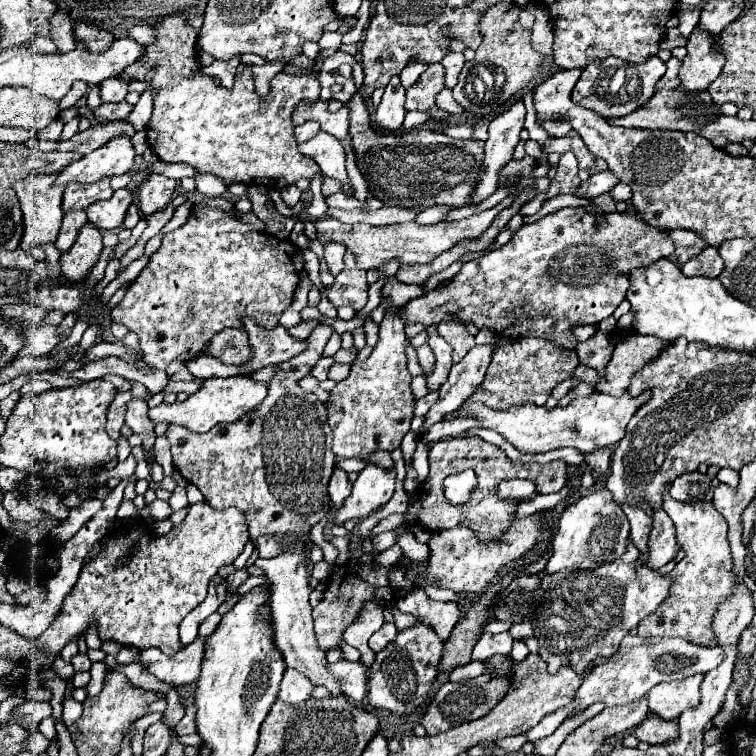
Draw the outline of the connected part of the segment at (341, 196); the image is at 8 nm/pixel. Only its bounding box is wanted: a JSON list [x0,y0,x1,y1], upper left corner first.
[325,192,363,210]

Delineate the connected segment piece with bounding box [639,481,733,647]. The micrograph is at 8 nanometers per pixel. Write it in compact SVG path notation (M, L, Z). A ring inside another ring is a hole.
M671 481L663 491L663 511L673 519L677 529L677 541L685 551L685 557L675 565L667 577L673 581L669 589L669 597L639 623L639 635L651 637L683 637L691 639L691 643L703 643L705 647L715 645L715 637L711 635L711 615L715 615L715 607L727 599L731 593L731 551L727 543L727 521L719 511L715 511L713 503L705 505L687 505L679 503L669 495Z

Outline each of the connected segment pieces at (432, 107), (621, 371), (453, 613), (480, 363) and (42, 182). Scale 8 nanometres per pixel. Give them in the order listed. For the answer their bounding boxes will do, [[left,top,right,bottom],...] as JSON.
[[405,63,447,119],[595,335,663,397],[395,591,459,641],[419,345,493,435],[15,175,63,251]]

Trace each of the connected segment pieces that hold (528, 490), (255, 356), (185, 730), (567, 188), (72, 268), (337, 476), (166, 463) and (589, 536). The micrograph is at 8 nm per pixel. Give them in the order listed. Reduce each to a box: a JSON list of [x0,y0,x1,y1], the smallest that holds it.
[[499,479,535,501],[241,319,307,375],[175,703,197,735],[547,153,581,199],[61,223,103,283],[329,467,351,507],[155,437,175,477],[545,489,629,573]]

